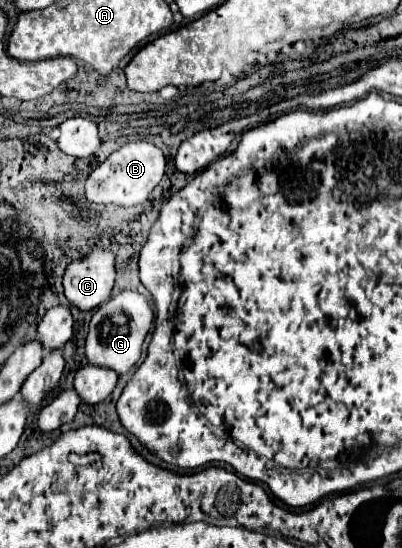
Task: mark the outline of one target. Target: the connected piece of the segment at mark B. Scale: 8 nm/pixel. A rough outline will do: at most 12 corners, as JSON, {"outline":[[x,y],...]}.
{"outline":[[148,141],[126,143],[88,175],[98,205],[144,203],[166,157]]}

